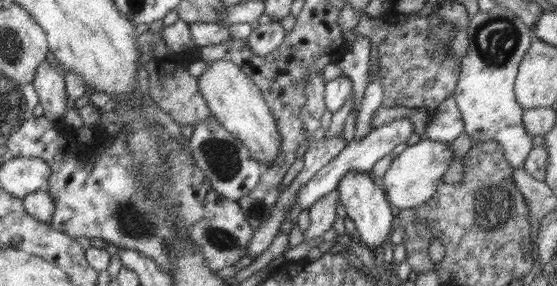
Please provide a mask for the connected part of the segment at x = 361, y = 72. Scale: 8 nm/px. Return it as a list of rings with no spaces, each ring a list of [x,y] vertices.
[[[360,34],[354,40],[352,50],[337,64],[343,74],[352,81],[353,108],[361,107],[361,100],[369,83],[371,48],[370,39]]]

